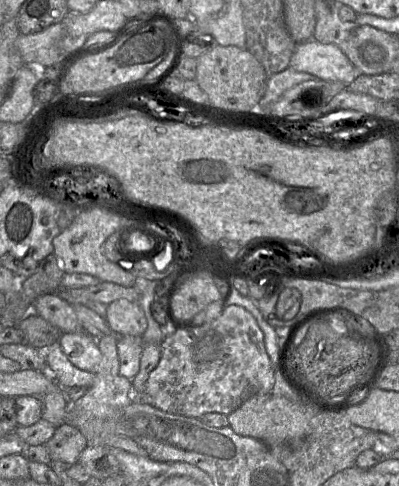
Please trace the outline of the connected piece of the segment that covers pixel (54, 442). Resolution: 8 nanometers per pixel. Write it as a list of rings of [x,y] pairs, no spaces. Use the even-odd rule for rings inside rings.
[[[68,423],[58,426],[51,439],[46,443],[51,459],[59,461],[67,467],[77,462],[86,446],[86,438],[77,428]]]

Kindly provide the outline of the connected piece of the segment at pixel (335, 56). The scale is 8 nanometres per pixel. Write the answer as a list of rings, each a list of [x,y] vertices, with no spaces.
[[[313,38],[297,43],[289,66],[321,80],[339,81],[347,86],[357,76],[356,68],[337,45],[321,43]]]

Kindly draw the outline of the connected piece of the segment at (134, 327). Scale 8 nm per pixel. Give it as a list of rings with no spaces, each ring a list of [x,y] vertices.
[[[119,299],[107,305],[106,322],[118,336],[142,336],[147,320],[138,302]]]

